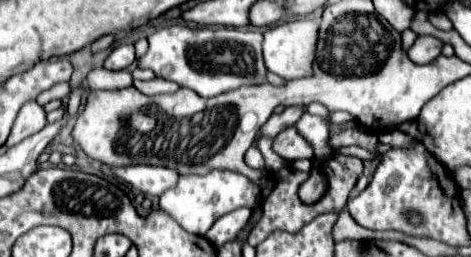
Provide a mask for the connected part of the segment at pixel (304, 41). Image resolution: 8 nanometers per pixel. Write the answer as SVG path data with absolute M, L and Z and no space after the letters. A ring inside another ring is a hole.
M313 20L285 22L285 24L265 30L263 60L265 60L267 70L273 74L279 74L285 80L311 74L311 62L313 62L313 52L315 52L315 44L317 44L317 30L319 30L319 24Z

